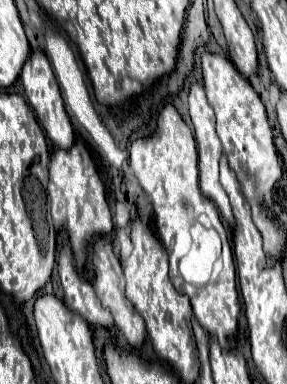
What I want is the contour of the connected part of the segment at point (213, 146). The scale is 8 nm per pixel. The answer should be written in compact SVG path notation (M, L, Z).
M193 84L191 92L189 92L189 114L191 114L191 122L193 122L193 130L195 130L195 140L197 140L197 152L199 152L199 188L201 192L211 198L215 202L215 206L219 208L221 216L227 220L229 228L235 226L235 218L231 212L231 204L229 198L225 194L225 190L219 184L219 158L221 158L221 142L217 140L217 132L215 132L215 116L213 116L213 108L209 106L209 102L205 100L205 90L201 84Z

